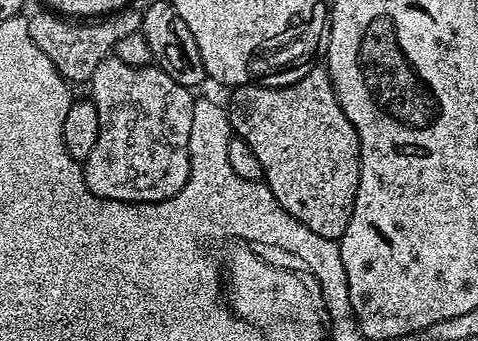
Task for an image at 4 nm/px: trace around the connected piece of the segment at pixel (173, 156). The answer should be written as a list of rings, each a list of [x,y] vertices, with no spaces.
[[[114,56],[97,63],[89,88],[89,100],[97,107],[99,134],[93,151],[89,151],[87,160],[81,165],[87,189],[98,197],[122,202],[164,201],[177,195],[177,191],[185,187],[191,170],[189,135],[193,131],[193,107],[196,102],[192,90],[177,83],[177,79],[169,79],[163,69],[150,64],[129,66]]]

